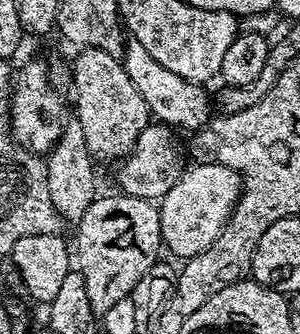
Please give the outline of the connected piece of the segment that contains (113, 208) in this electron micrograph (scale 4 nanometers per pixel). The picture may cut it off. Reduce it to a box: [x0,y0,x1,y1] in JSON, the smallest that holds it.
[74,193,163,317]

